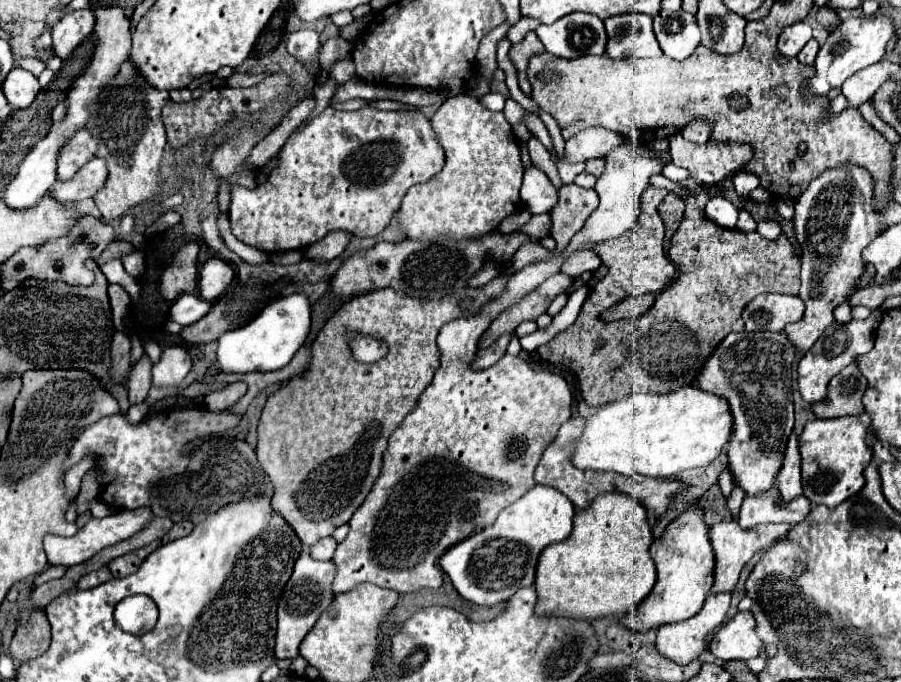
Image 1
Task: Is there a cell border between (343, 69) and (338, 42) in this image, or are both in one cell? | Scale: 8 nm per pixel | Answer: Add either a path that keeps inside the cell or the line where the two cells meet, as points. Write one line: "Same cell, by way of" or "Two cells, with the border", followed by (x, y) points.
Two cells, with the border (327, 73), (330, 71), (330, 68), (334, 65), (334, 62), (341, 60), (343, 57), (346, 57), (349, 54), (352, 54)

